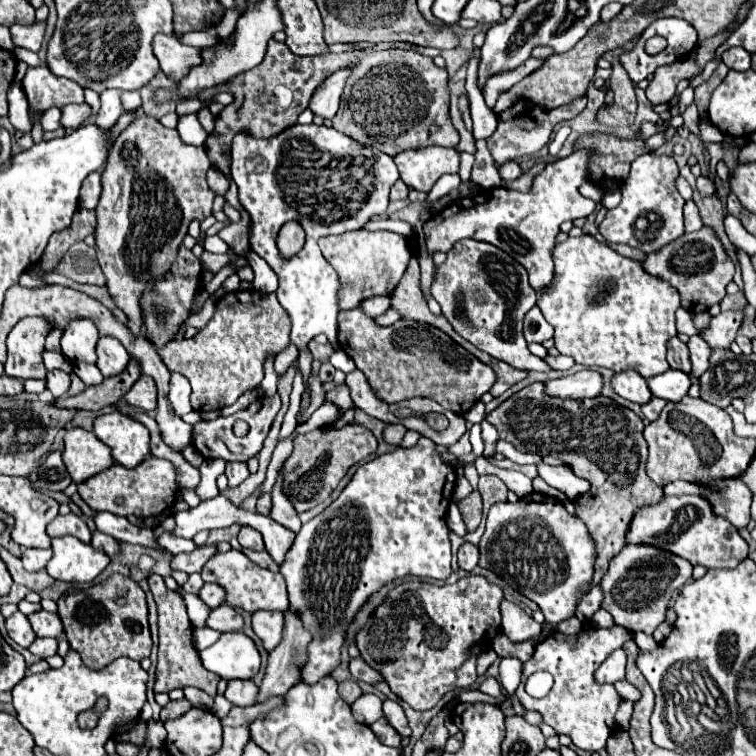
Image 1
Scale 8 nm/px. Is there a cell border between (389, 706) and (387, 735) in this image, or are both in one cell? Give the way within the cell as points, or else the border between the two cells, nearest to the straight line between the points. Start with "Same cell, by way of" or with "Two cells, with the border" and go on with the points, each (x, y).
Two cells, with the border (384, 716), (385, 720), (388, 720), (388, 723), (401, 735), (401, 738)

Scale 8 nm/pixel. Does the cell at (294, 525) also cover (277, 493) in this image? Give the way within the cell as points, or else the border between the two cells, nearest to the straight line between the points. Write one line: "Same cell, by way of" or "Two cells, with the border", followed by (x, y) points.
Same cell, by way of (279, 511)

